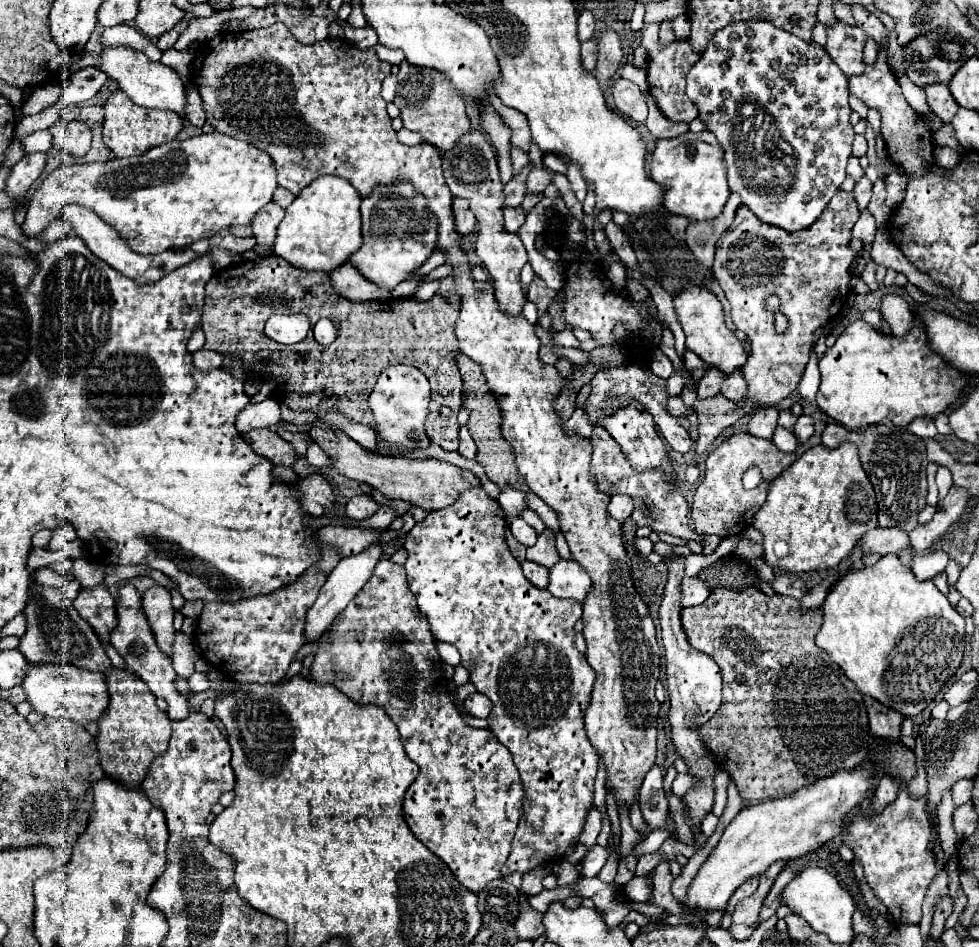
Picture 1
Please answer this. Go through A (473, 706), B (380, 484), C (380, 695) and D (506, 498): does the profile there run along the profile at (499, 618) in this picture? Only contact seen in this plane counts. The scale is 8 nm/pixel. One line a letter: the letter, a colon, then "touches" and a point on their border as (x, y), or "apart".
A: touches (489, 700)
B: touches (455, 499)
C: touches (523, 794)
D: touches (505, 510)

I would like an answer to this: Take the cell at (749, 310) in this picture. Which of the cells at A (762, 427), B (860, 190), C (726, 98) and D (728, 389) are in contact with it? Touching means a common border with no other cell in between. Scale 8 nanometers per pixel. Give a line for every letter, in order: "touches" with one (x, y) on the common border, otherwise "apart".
A: touches (765, 405)
B: touches (855, 203)
C: touches (784, 228)
D: touches (746, 381)

